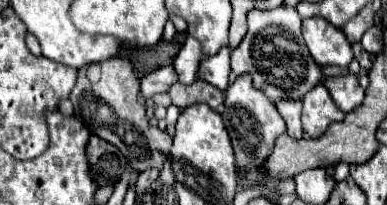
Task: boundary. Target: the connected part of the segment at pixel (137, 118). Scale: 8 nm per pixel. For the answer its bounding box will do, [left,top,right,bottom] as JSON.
[70,54,172,172]

